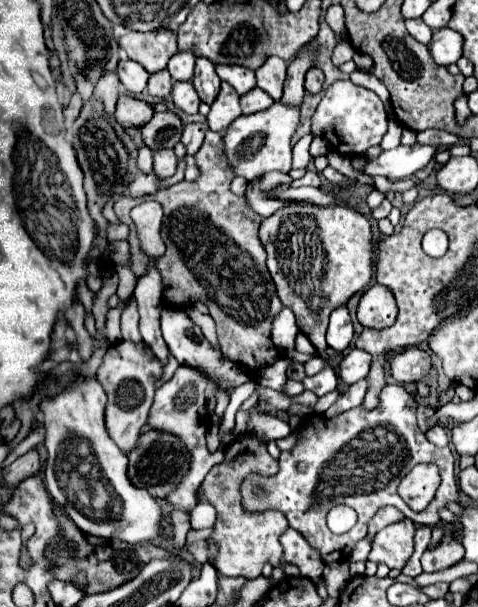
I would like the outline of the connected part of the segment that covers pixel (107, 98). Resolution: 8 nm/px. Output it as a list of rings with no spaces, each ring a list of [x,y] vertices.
[[[104,72],[96,84],[96,90],[94,90],[94,96],[98,100],[102,100],[106,112],[114,112],[114,104],[116,104],[116,98],[118,98],[118,76],[116,72]]]

